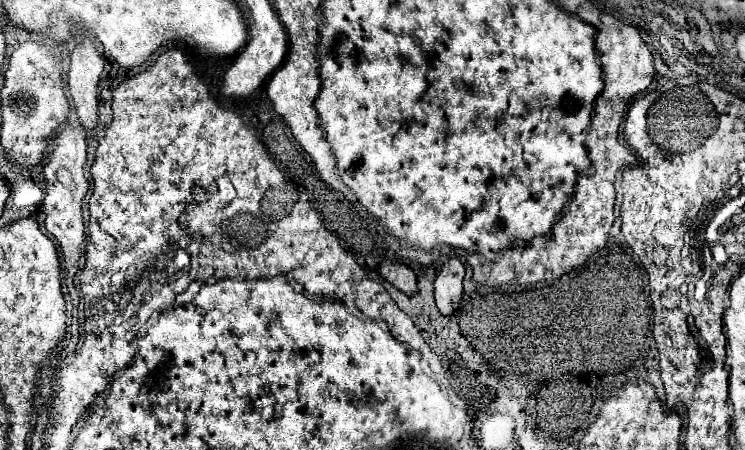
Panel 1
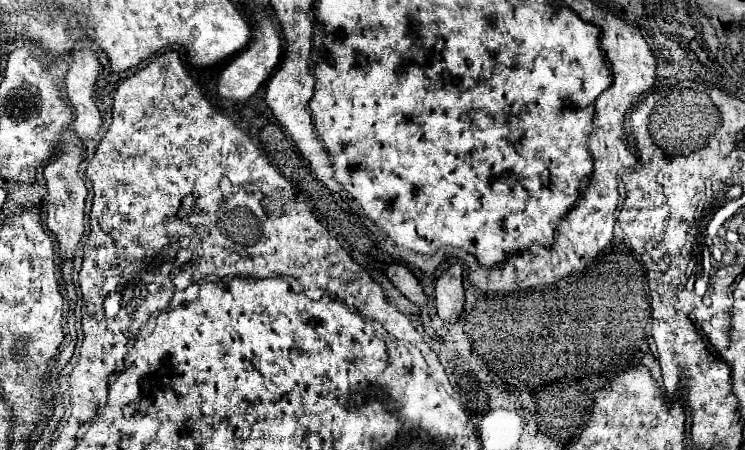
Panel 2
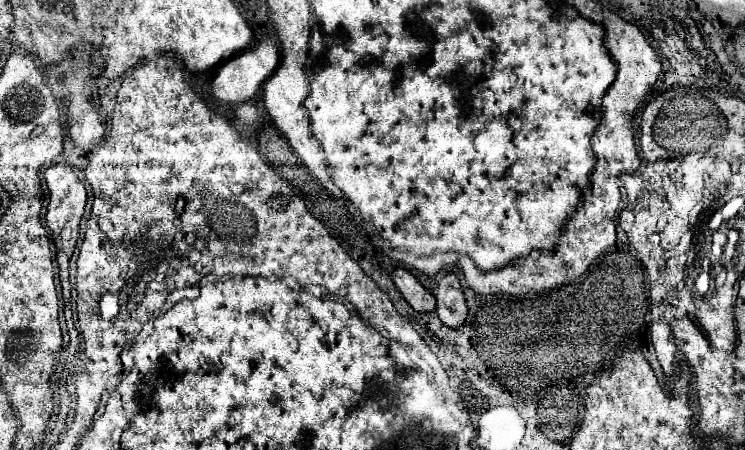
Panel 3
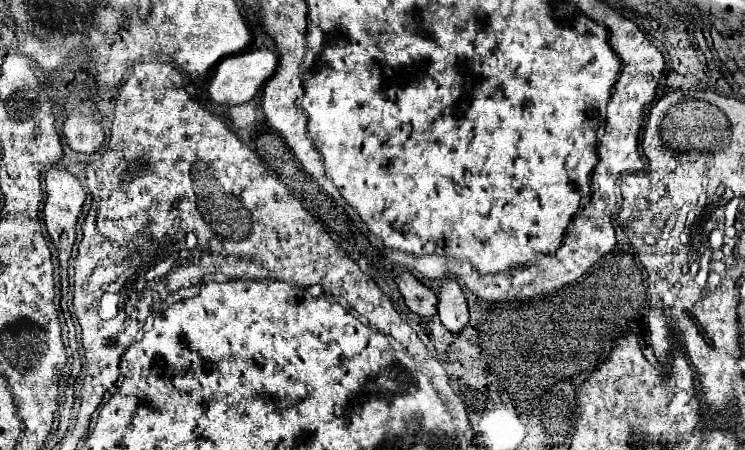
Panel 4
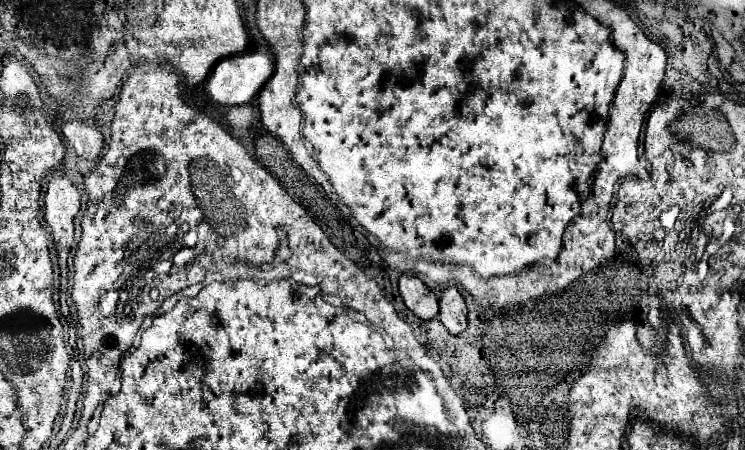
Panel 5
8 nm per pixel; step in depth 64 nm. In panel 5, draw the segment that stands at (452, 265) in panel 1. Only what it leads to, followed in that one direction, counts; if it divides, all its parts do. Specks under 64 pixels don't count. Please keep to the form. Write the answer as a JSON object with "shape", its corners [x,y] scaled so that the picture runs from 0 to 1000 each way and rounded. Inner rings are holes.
{"shape":[[[609,636],[599,640],[591,662],[591,711],[599,724],[599,733],[609,747],[620,742],[628,724],[626,698],[628,698],[628,689],[626,689],[626,676],[623,676],[623,662],[617,658],[617,649]]]}

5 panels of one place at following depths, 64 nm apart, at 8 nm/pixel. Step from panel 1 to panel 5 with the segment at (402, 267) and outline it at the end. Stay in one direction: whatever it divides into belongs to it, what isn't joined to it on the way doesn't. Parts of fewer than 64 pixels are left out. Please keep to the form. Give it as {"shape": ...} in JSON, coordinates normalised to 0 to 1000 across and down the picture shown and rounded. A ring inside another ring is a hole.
{"shape":[[[556,609],[537,613],[537,653],[542,676],[564,707],[580,711],[588,698],[588,662],[585,653]]]}

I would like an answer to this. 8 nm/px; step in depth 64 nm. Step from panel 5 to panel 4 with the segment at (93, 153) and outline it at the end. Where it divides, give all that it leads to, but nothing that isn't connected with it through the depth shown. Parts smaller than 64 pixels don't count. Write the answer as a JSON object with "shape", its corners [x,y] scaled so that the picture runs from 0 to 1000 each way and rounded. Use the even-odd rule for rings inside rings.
{"shape":[[[97,249],[83,280],[83,293],[91,324],[107,342],[126,342],[140,316],[140,293],[121,253]]]}

